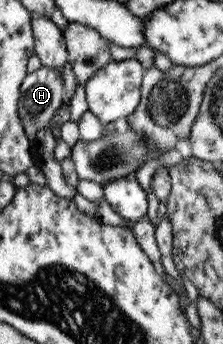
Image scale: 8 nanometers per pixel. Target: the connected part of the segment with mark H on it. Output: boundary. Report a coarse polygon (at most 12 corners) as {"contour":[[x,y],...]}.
{"contour":[[41,66],[20,85],[21,126],[49,129],[64,99],[57,70]]}

